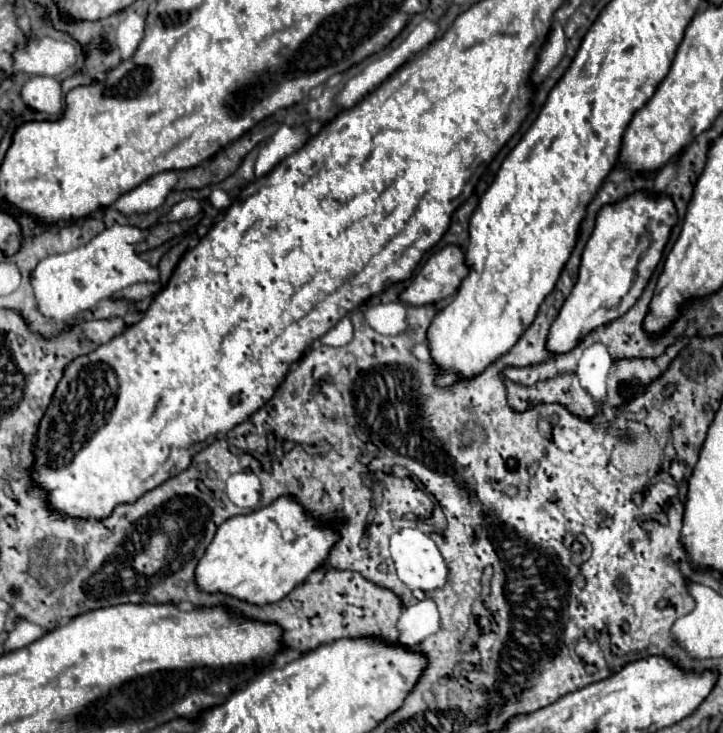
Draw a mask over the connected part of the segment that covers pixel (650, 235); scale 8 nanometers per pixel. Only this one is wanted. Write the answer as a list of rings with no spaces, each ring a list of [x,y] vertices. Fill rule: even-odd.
[[[635,193],[615,205],[605,205],[595,223],[595,231],[585,245],[579,279],[563,303],[547,335],[547,351],[561,355],[575,349],[587,333],[607,325],[627,313],[643,293],[651,271],[661,261],[669,233],[677,223],[677,211],[669,195]]]

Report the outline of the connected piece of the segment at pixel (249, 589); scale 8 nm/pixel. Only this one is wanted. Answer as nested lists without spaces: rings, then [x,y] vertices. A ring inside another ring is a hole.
[[[279,497],[279,501],[273,501],[267,507],[227,519],[217,529],[213,541],[205,549],[205,555],[199,559],[195,567],[195,583],[203,593],[225,593],[253,605],[277,603],[293,587],[297,587],[311,571],[323,565],[329,549],[337,543],[337,539],[337,533],[331,533],[331,529],[323,529],[319,521],[307,517],[307,513],[303,513],[303,507],[295,505],[291,497]]]

